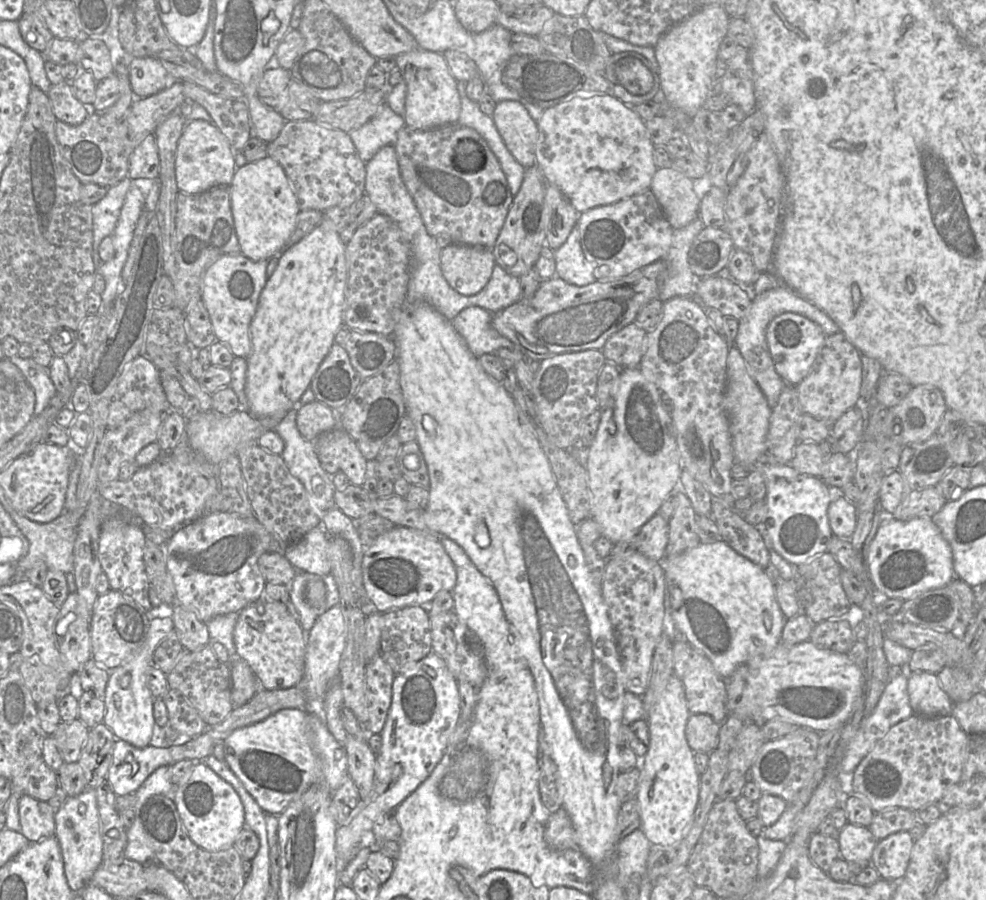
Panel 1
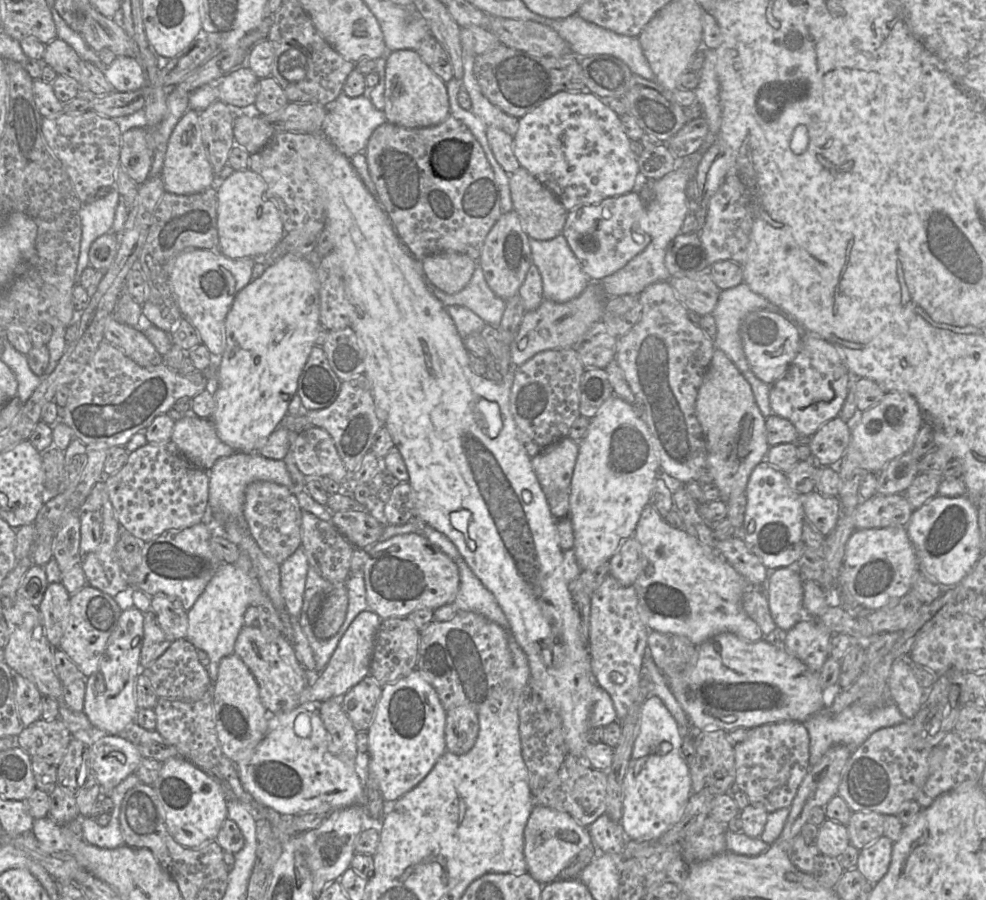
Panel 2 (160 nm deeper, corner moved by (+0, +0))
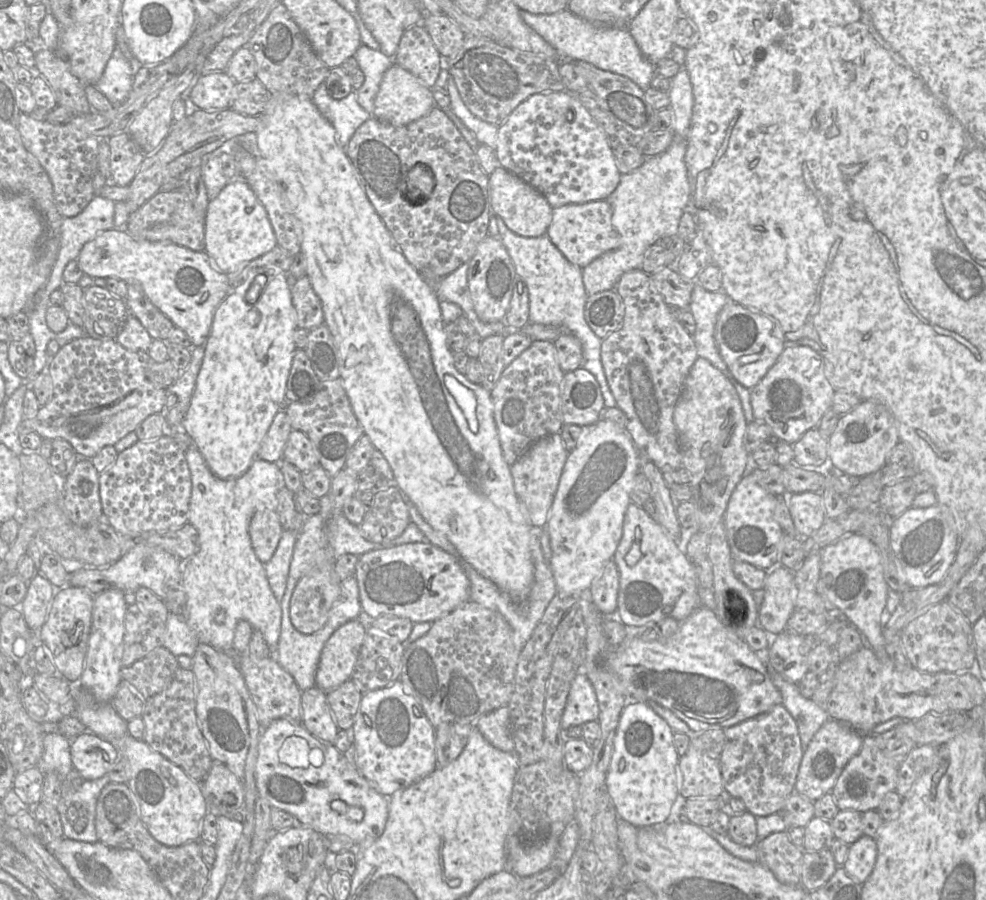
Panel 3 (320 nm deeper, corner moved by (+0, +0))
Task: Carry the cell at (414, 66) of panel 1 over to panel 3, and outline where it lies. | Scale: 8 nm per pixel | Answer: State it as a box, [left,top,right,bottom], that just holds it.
[372,63,436,126]

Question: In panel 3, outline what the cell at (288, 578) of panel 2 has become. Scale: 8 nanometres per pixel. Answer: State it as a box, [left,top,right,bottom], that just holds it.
[265,530,298,603]

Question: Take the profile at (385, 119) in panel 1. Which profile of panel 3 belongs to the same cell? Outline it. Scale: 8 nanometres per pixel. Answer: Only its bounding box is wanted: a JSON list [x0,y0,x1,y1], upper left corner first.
[312,83,373,149]

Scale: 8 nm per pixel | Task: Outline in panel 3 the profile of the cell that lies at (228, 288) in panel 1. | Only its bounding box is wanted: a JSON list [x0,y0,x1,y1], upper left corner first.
[77,224,230,346]

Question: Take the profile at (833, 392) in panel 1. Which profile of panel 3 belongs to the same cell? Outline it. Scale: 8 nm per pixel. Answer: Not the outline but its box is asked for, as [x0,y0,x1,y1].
[750,345,836,444]

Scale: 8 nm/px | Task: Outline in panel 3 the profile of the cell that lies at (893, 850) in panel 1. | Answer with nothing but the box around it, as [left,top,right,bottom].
[842,835,876,884]

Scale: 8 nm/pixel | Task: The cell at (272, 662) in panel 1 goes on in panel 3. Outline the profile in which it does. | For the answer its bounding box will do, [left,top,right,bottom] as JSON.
[238,650,302,729]

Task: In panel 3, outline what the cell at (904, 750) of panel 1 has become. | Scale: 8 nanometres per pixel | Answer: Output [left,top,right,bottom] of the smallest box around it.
[830,735,900,813]

